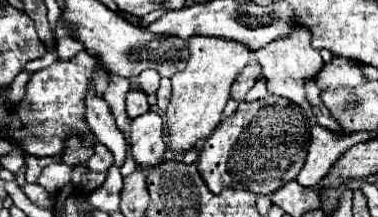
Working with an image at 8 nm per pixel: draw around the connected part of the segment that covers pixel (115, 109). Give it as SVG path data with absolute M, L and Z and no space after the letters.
M110 74L108 88L102 94L104 100L108 100L108 104L112 108L112 114L114 114L114 120L122 128L124 134L128 134L128 128L130 128L130 122L128 122L128 116L125 110L125 100L128 90L130 90L130 80L118 78L118 76Z

